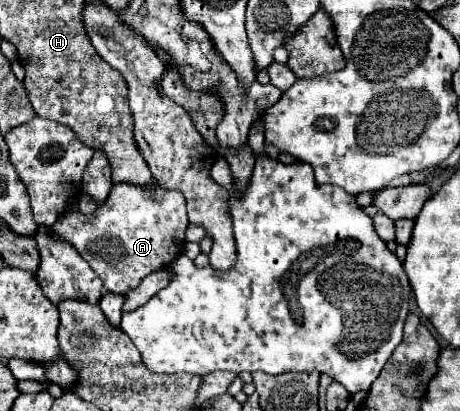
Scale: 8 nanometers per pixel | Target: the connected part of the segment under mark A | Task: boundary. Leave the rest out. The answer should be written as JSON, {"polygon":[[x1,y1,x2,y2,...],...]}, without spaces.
{"polygon":[[116,183,104,201,92,215,72,213,54,223,54,237,70,241,76,251,88,261,94,273,104,281,104,287,112,293,132,291,152,271,164,269,186,245,186,201,178,191,160,189,150,195,146,187,134,187,134,183]]}

